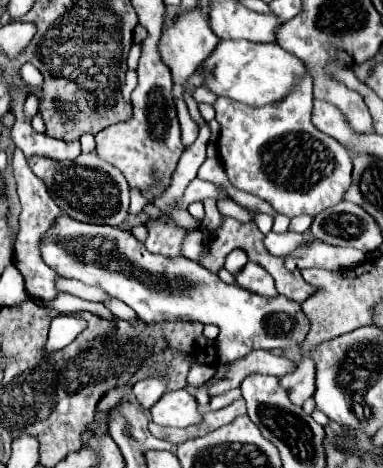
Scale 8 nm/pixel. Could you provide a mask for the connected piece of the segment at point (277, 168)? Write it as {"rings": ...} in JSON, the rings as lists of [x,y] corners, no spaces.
{"rings":[[[306,67],[306,75],[300,77],[300,83],[294,83],[292,93],[280,103],[270,103],[264,107],[248,107],[236,99],[218,97],[214,103],[216,121],[220,123],[220,137],[216,143],[218,155],[222,155],[222,169],[228,175],[230,183],[246,193],[258,195],[260,199],[272,203],[272,207],[286,215],[310,215],[316,217],[320,211],[340,203],[344,193],[352,183],[352,159],[348,151],[332,137],[318,131],[310,121],[312,111],[312,73]]]}

